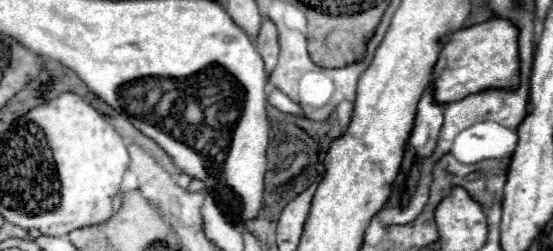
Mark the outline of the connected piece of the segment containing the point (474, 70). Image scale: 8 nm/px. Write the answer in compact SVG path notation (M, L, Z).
M491 18L487 22L461 28L445 38L445 46L433 70L435 100L449 104L463 96L485 92L487 88L519 88L519 28L507 18Z

